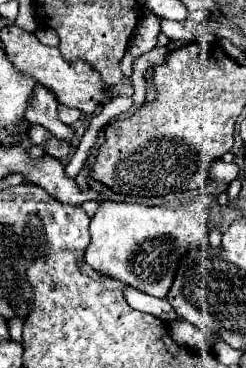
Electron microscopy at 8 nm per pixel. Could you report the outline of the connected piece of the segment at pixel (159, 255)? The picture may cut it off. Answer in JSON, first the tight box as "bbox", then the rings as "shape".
{"bbox":[84,193,216,299],"shape":[[[202,193],[192,203],[174,209],[146,207],[138,203],[100,203],[90,221],[90,243],[84,251],[86,263],[126,285],[164,299],[172,287],[180,259],[194,247],[210,245],[210,209],[216,195]]]}

